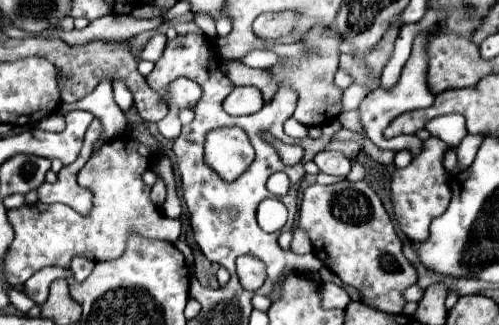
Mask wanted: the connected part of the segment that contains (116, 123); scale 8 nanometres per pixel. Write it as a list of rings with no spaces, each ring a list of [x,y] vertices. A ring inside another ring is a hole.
[[[109,79],[101,81],[93,93],[89,93],[87,97],[79,99],[77,103],[71,105],[61,105],[59,107],[59,115],[71,111],[71,109],[85,109],[89,113],[93,113],[103,126],[103,134],[101,139],[95,144],[95,149],[99,149],[104,143],[111,141],[113,137],[121,137],[127,125],[127,119],[123,115],[123,111],[117,107],[117,103],[113,101],[113,91],[111,91],[111,83]]]

